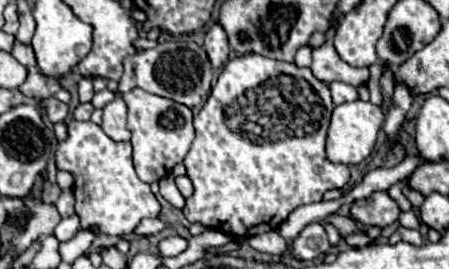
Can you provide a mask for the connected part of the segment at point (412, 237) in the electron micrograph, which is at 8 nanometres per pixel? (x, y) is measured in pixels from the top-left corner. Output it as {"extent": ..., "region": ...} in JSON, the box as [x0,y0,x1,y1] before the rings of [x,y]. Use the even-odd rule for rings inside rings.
{"extent":[390,227,424,246],"region":[[[400,227],[392,237],[390,237],[390,241],[392,243],[396,243],[396,241],[405,241],[413,245],[421,246],[424,244],[424,240],[418,230],[415,229],[406,229],[404,227]],[[396,237],[396,239],[394,239]],[[394,239],[394,241],[392,241]]]}

